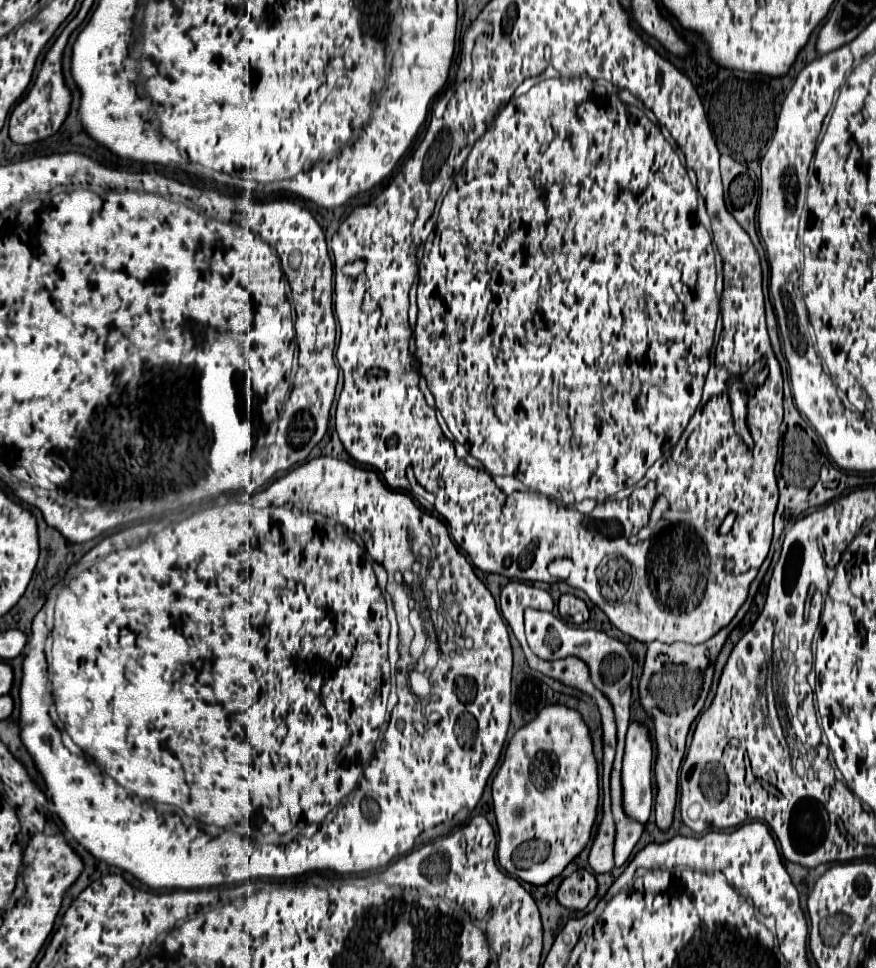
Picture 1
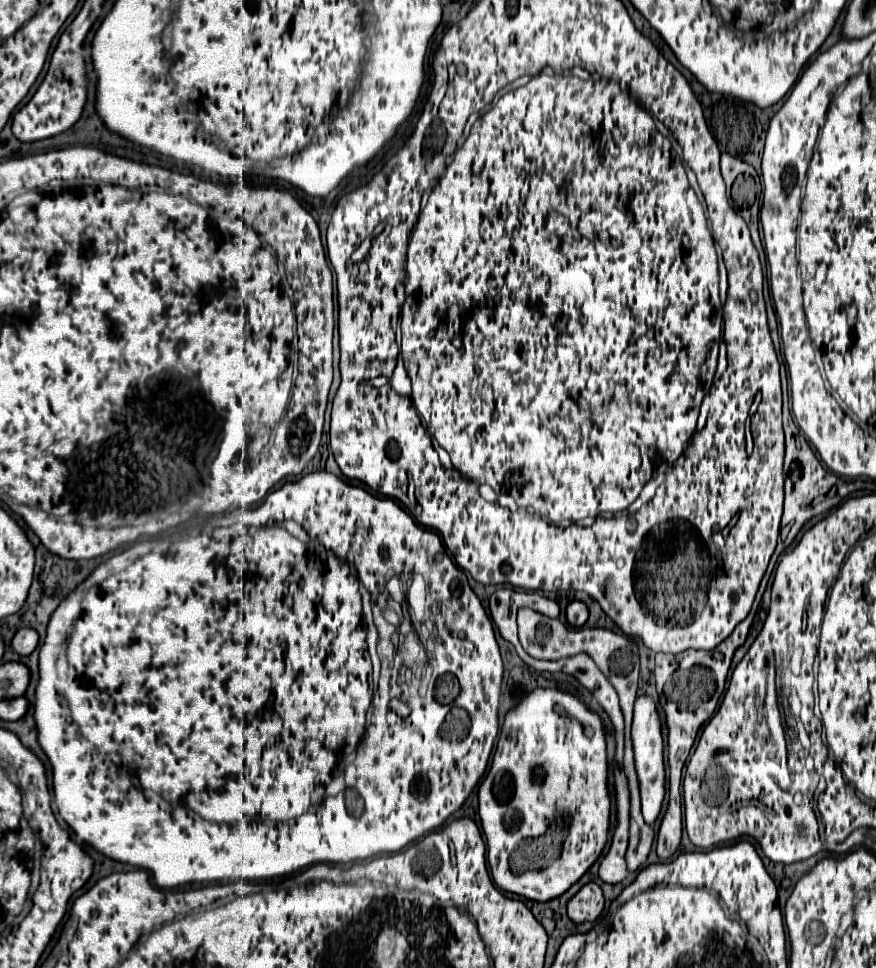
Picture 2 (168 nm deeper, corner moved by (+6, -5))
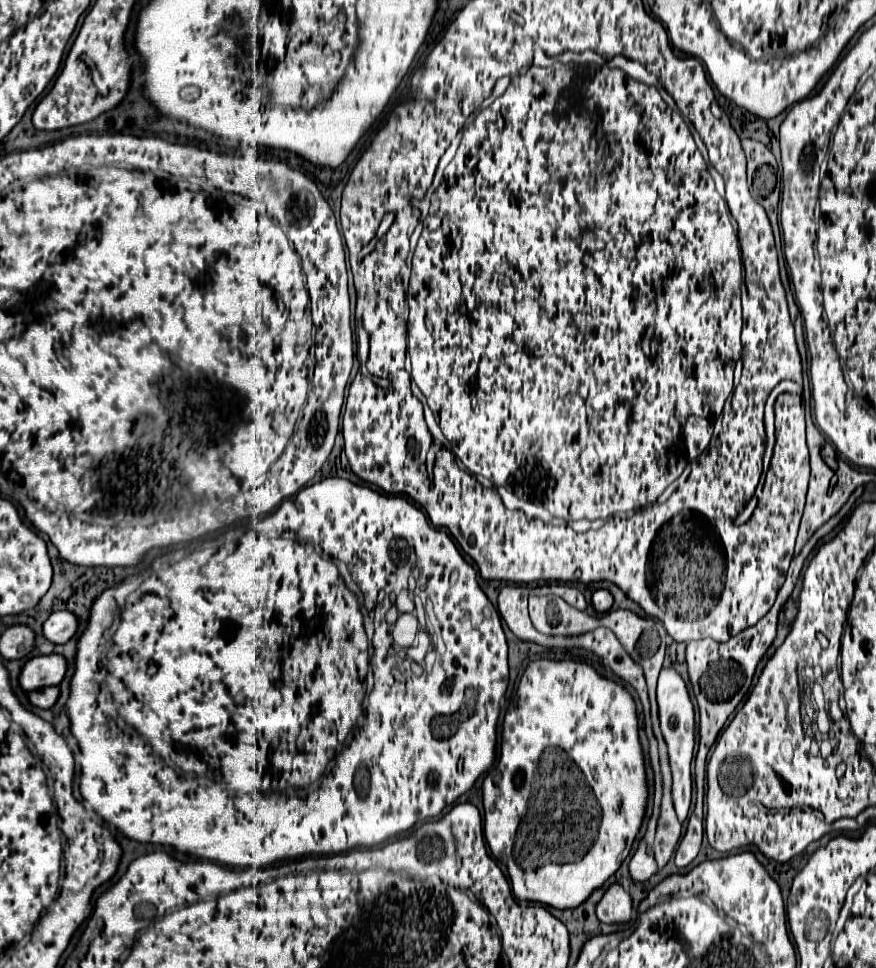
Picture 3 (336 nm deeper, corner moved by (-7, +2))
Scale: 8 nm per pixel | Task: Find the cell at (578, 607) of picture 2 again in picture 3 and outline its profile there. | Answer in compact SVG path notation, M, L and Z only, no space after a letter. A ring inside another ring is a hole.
M597 590L591 598L591 606L595 612L607 612L613 604L613 596L607 590Z

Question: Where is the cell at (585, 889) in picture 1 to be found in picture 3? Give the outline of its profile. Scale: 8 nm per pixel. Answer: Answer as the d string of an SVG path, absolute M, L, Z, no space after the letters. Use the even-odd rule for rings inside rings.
M611 884L599 904L595 906L597 918L605 924L615 924L615 922L629 922L631 920L631 896L625 892L621 884Z

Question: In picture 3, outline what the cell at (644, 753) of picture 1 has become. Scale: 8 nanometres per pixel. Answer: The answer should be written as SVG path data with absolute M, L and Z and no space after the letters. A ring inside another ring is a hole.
M665 668L659 674L657 706L659 706L659 724L661 724L663 738L667 742L669 766L671 766L671 776L673 776L671 796L673 796L677 818L683 822L687 818L687 814L689 814L691 788L693 788L693 782L691 782L691 758L693 758L693 744L695 744L695 736L693 736L695 712L693 712L693 702L691 702L687 684L683 682L683 678L673 668Z

